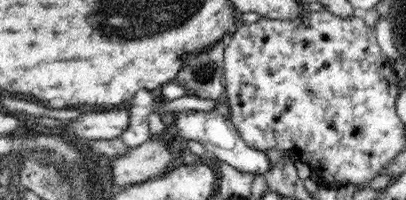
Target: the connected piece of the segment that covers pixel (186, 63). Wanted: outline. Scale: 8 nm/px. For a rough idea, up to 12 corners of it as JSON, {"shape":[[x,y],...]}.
{"shape":[[230,37],[182,58],[174,81],[199,98],[226,91],[224,50]]}

